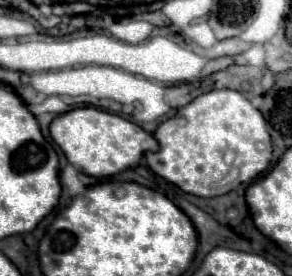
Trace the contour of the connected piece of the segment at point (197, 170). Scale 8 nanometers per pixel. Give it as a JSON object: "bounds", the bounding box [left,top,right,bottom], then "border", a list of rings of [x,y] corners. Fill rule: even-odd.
{"bounds":[145,88,273,198],"border":[[[227,88],[197,96],[193,102],[179,108],[173,118],[159,124],[153,136],[161,148],[159,152],[145,154],[149,168],[183,192],[203,198],[221,196],[235,190],[239,184],[249,184],[267,170],[273,154],[267,122],[261,112],[243,94]],[[233,168],[237,174],[229,178]],[[221,180],[225,180],[225,184],[213,188],[213,184]]]}

